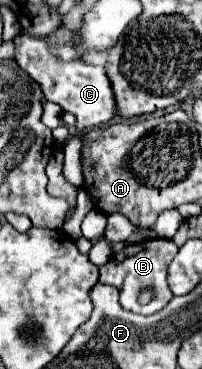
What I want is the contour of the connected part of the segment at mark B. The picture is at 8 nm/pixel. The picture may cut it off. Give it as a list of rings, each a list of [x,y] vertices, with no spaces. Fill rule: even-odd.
[[[145,239],[141,243],[133,243],[133,245],[125,245],[121,251],[113,253],[111,259],[99,269],[99,283],[107,283],[107,285],[123,285],[121,287],[121,307],[133,313],[141,313],[141,315],[151,315],[157,313],[159,309],[163,309],[173,293],[167,285],[167,267],[173,261],[173,257],[177,255],[177,245],[171,239]],[[143,287],[153,287],[157,289],[157,295],[153,297],[151,303],[147,305],[139,305],[137,303],[137,295]]]

